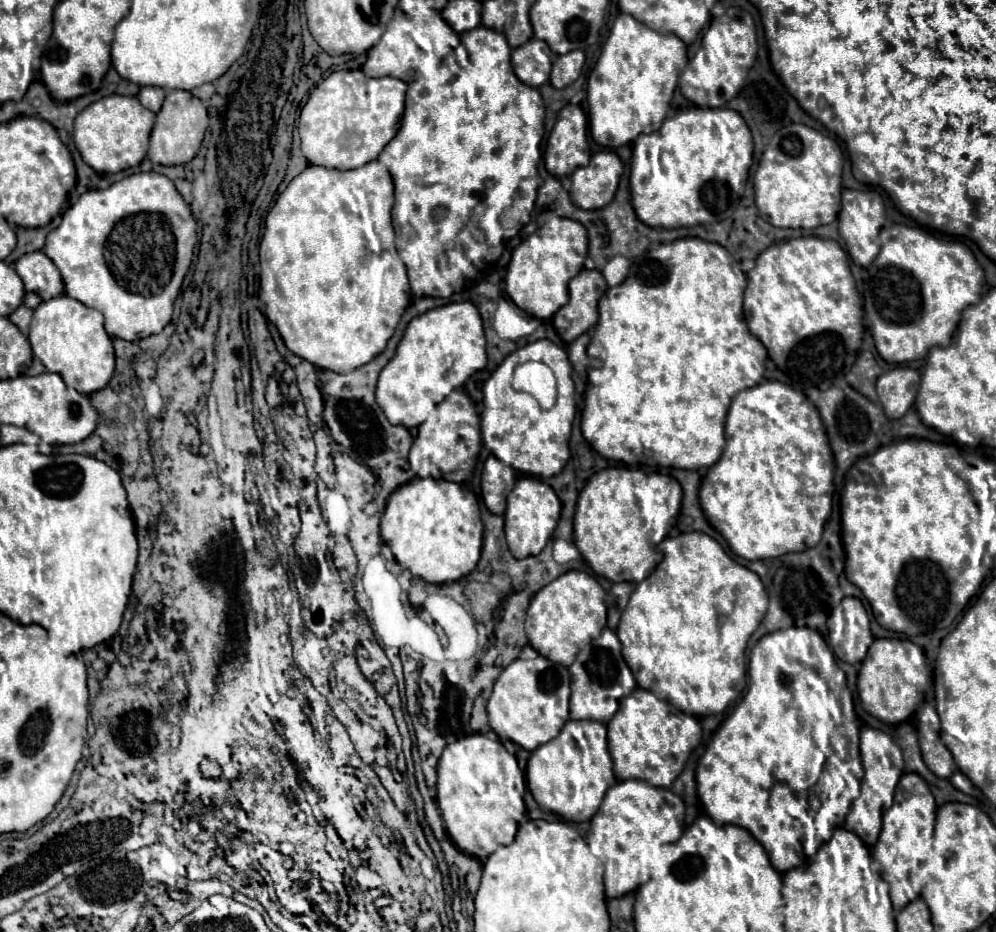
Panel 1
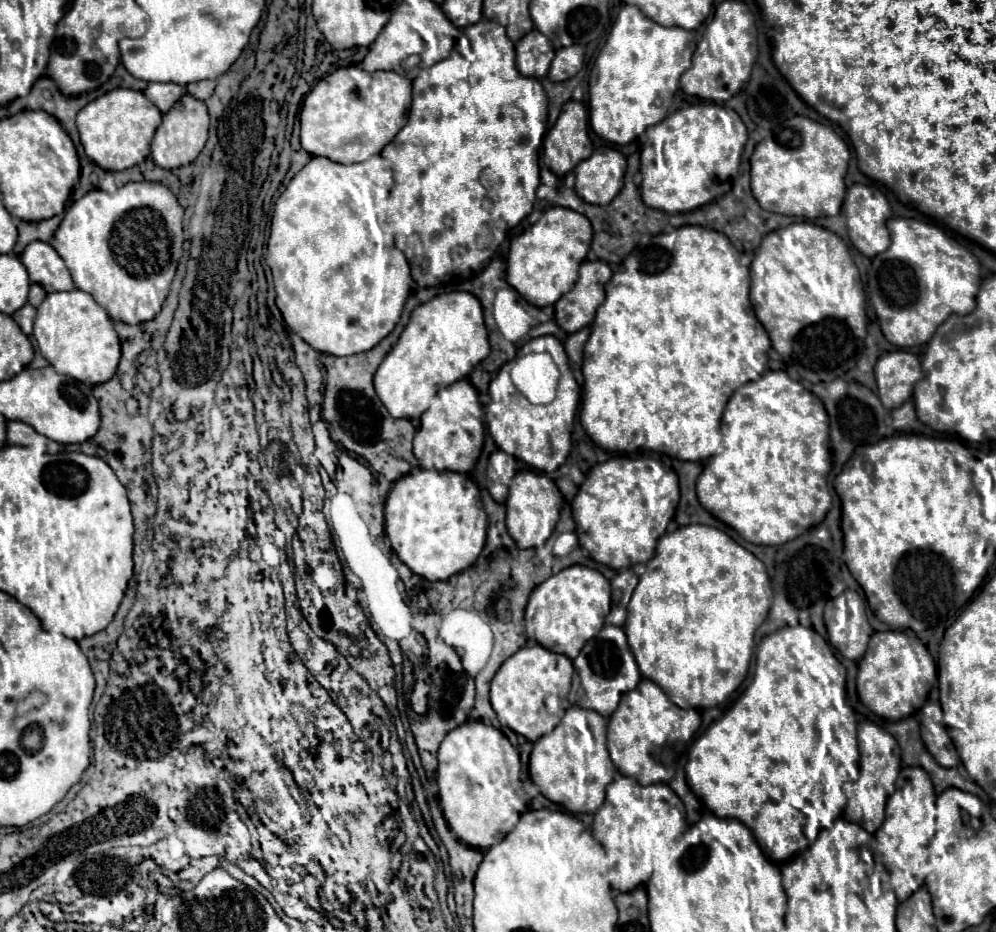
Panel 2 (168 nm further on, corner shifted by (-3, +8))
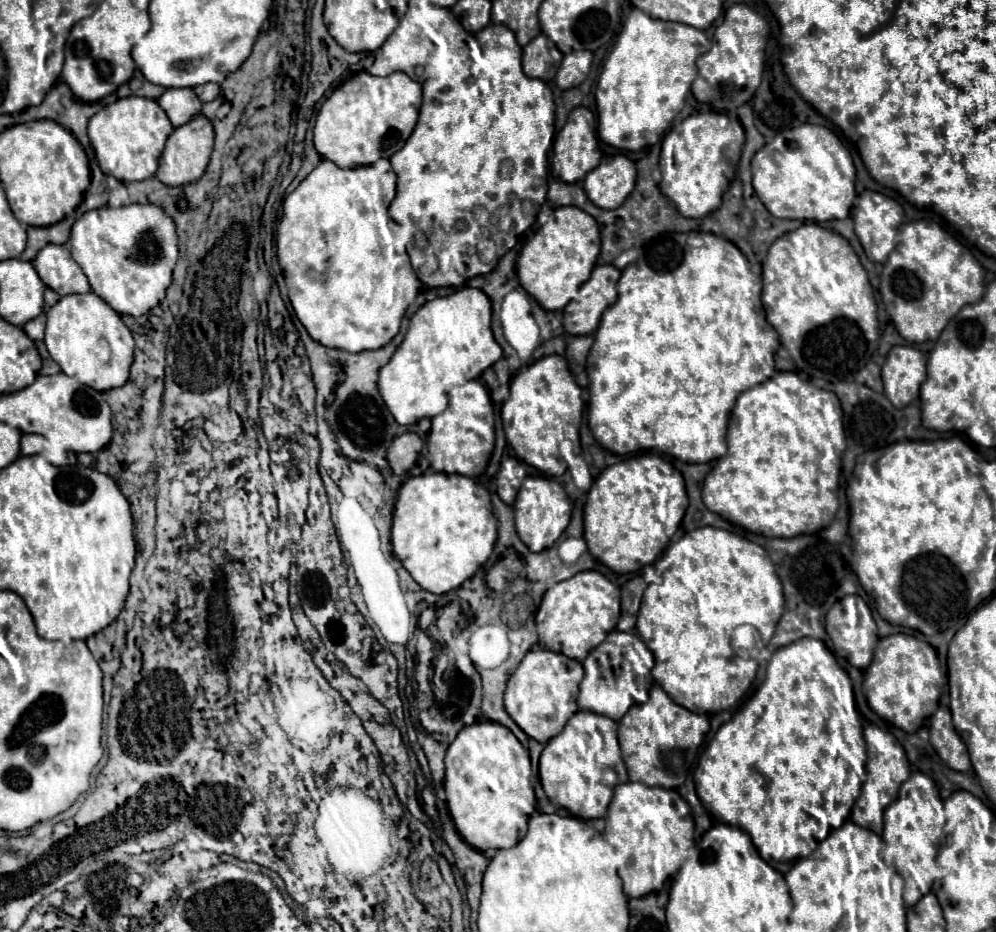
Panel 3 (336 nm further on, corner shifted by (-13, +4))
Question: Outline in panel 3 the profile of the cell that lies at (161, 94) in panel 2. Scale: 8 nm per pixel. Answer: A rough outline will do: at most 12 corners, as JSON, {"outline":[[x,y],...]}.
{"outline":[[168,88],[158,98],[174,128],[200,114],[192,88]]}

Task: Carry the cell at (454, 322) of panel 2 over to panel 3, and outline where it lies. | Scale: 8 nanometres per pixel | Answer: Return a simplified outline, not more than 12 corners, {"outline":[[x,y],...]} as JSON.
{"outline":[[490,298],[426,302],[378,372],[402,426],[442,442],[450,392],[502,356]]}

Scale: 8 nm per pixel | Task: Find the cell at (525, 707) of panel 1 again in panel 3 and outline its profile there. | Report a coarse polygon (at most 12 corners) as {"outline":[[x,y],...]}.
{"outline":[[532,648],[504,706],[546,744],[578,712],[582,664]]}

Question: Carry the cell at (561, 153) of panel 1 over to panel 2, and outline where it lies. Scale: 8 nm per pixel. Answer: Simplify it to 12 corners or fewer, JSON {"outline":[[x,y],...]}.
{"outline":[[564,104],[546,134],[544,164],[564,176],[590,154],[588,112]]}

